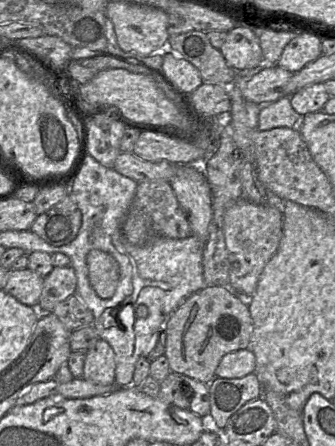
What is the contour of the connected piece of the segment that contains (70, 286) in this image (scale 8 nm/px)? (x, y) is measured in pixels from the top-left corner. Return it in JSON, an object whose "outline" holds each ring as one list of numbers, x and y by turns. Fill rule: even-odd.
{"outline":[[71,266,54,267,44,278,43,289,36,309,40,314,50,313,60,302,76,295,77,277]]}

